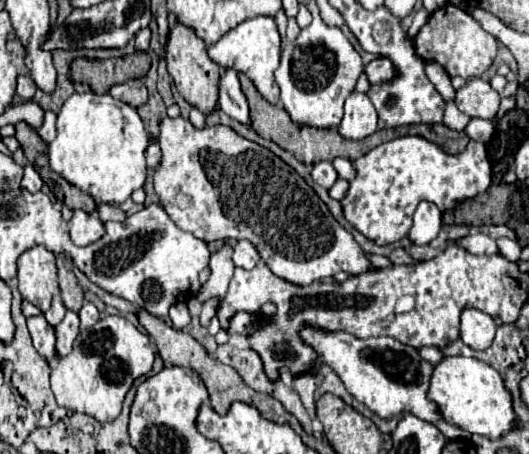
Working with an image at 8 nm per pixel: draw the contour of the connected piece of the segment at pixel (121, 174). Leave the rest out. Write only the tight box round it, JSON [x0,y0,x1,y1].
[49,93,149,205]

